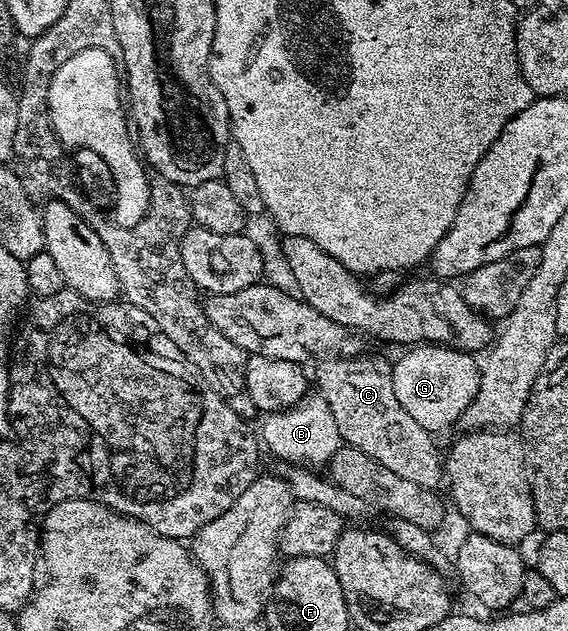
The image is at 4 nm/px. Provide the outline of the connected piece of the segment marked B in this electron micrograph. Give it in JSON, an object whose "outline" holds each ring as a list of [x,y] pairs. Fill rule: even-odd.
{"outline":[[[313,391],[299,405],[293,405],[282,413],[270,413],[264,418],[259,437],[274,453],[274,458],[290,461],[292,465],[306,467],[328,466],[329,461],[343,446],[339,435],[339,426],[335,423],[335,415],[331,415],[331,407],[321,398],[321,394]]]}

